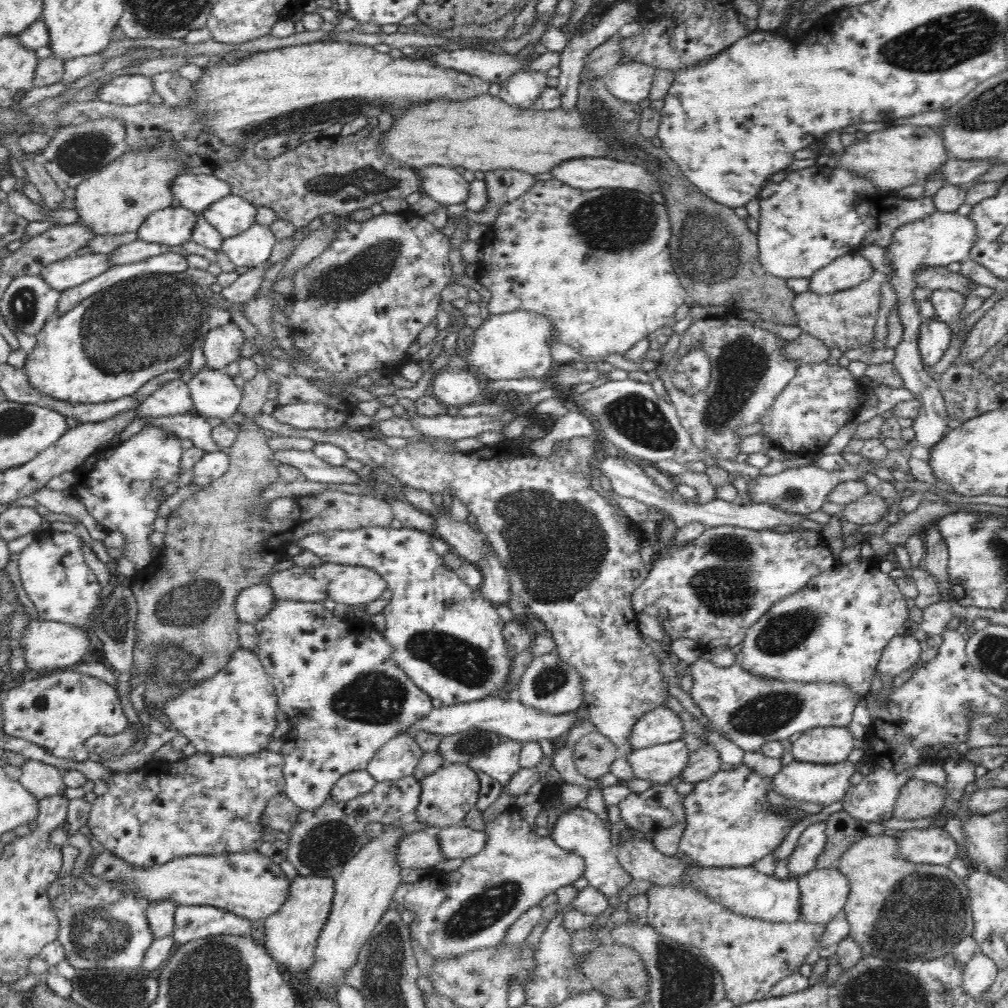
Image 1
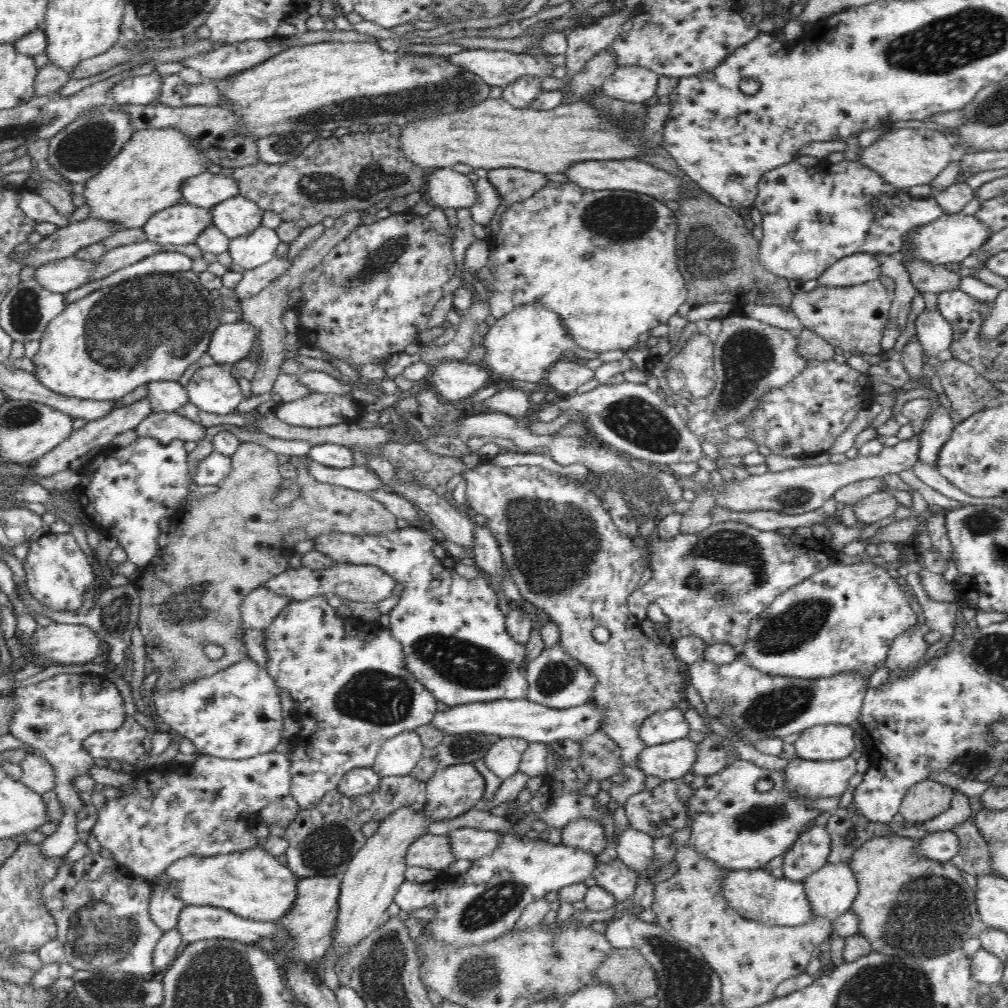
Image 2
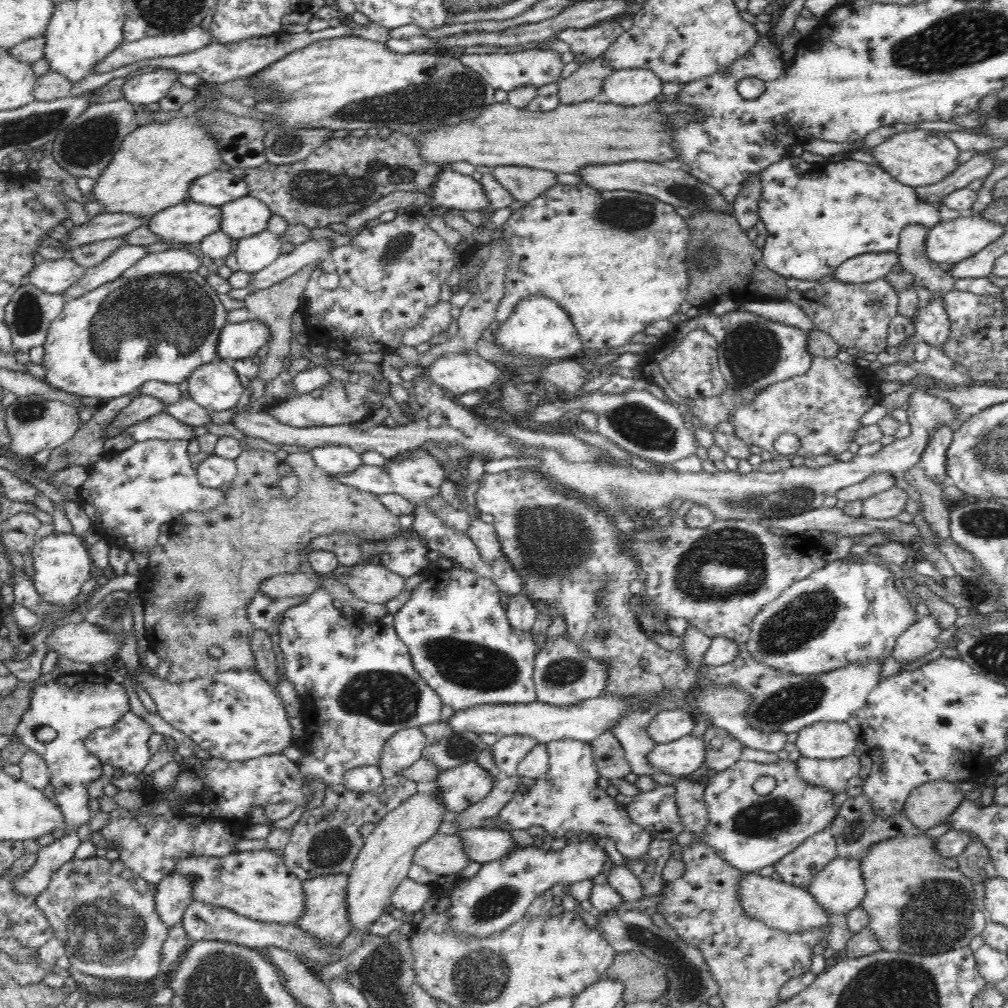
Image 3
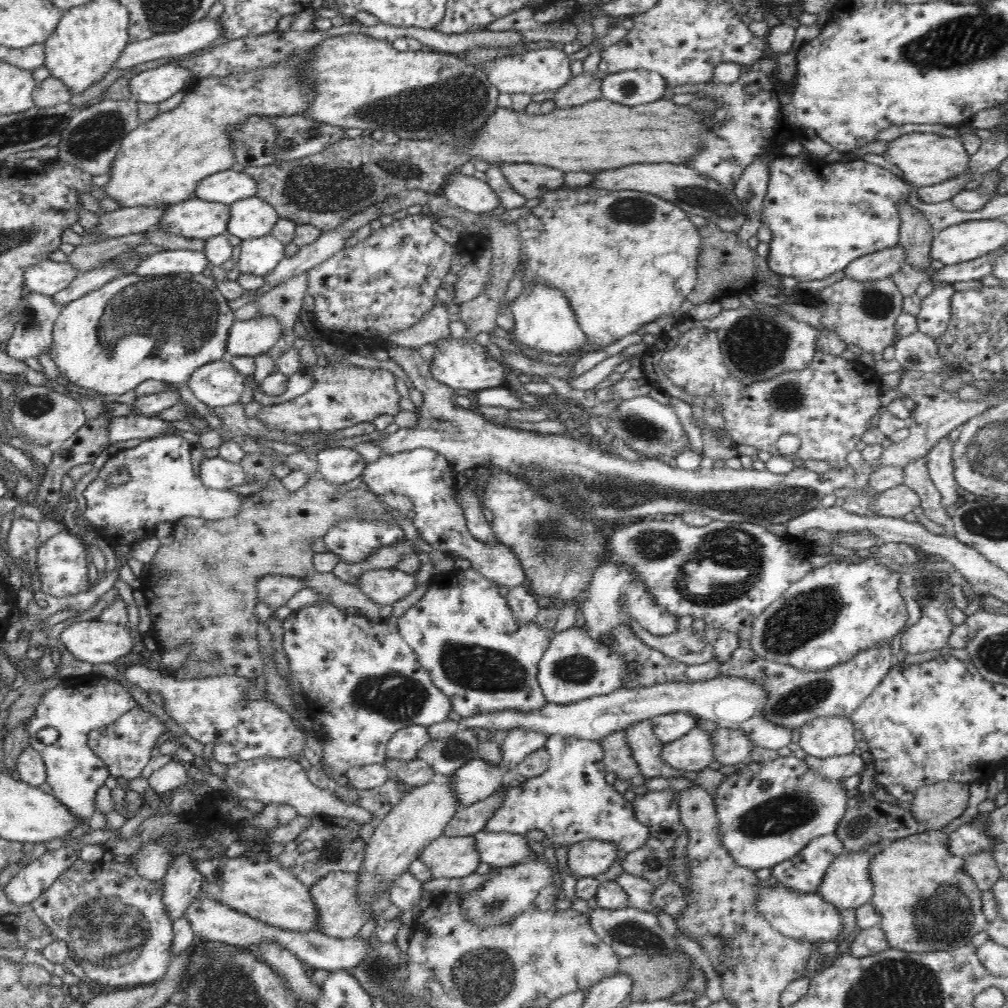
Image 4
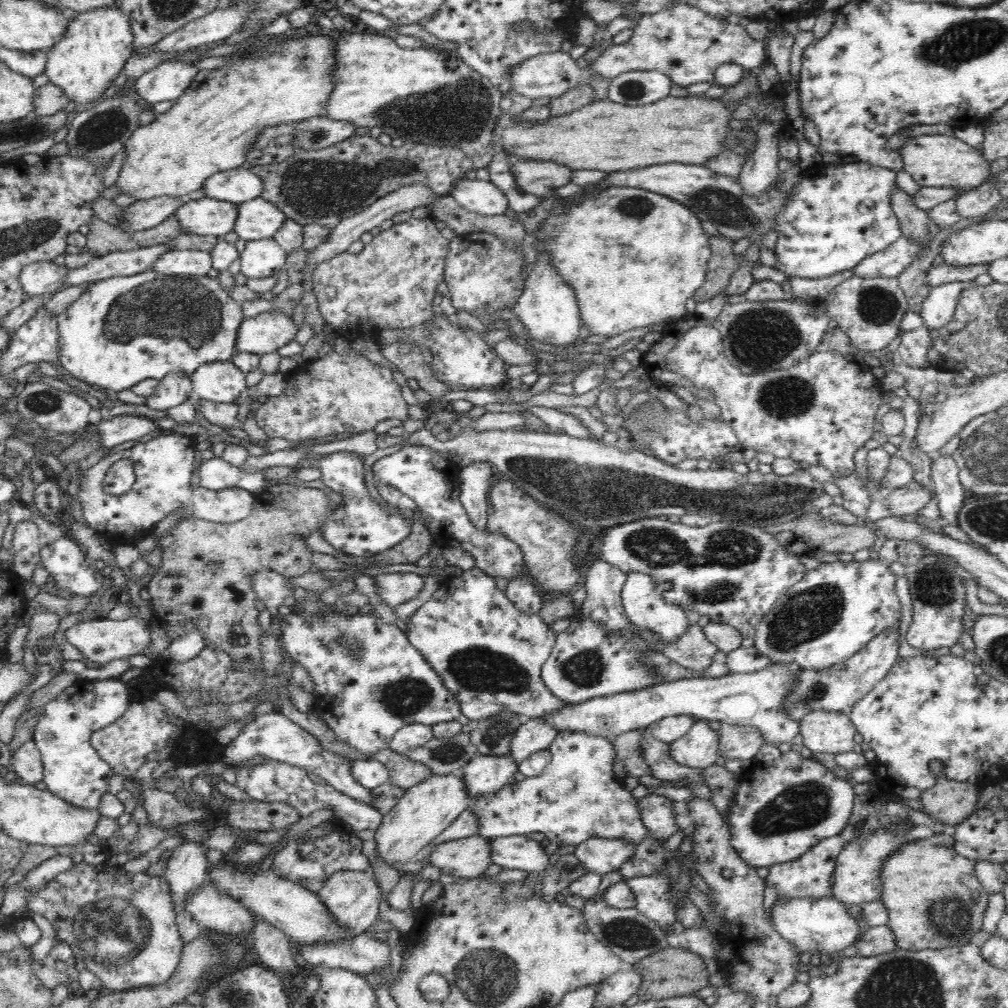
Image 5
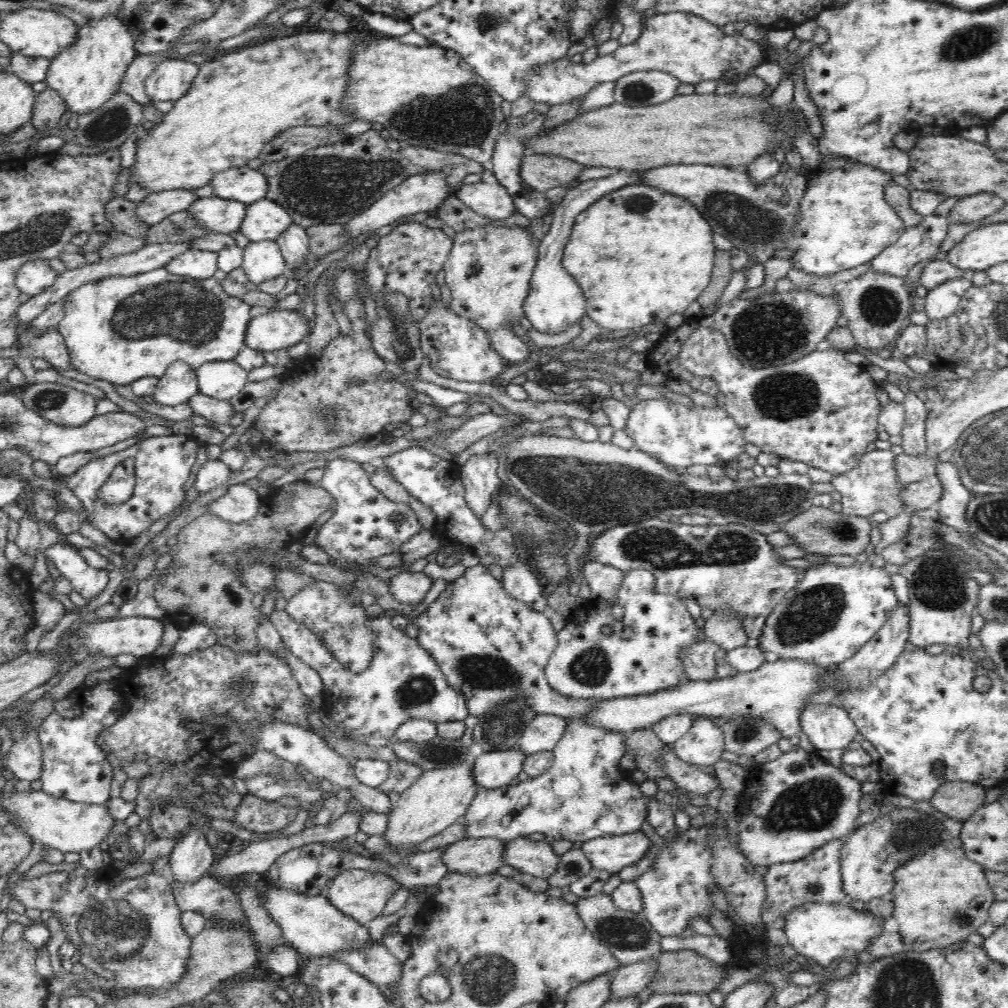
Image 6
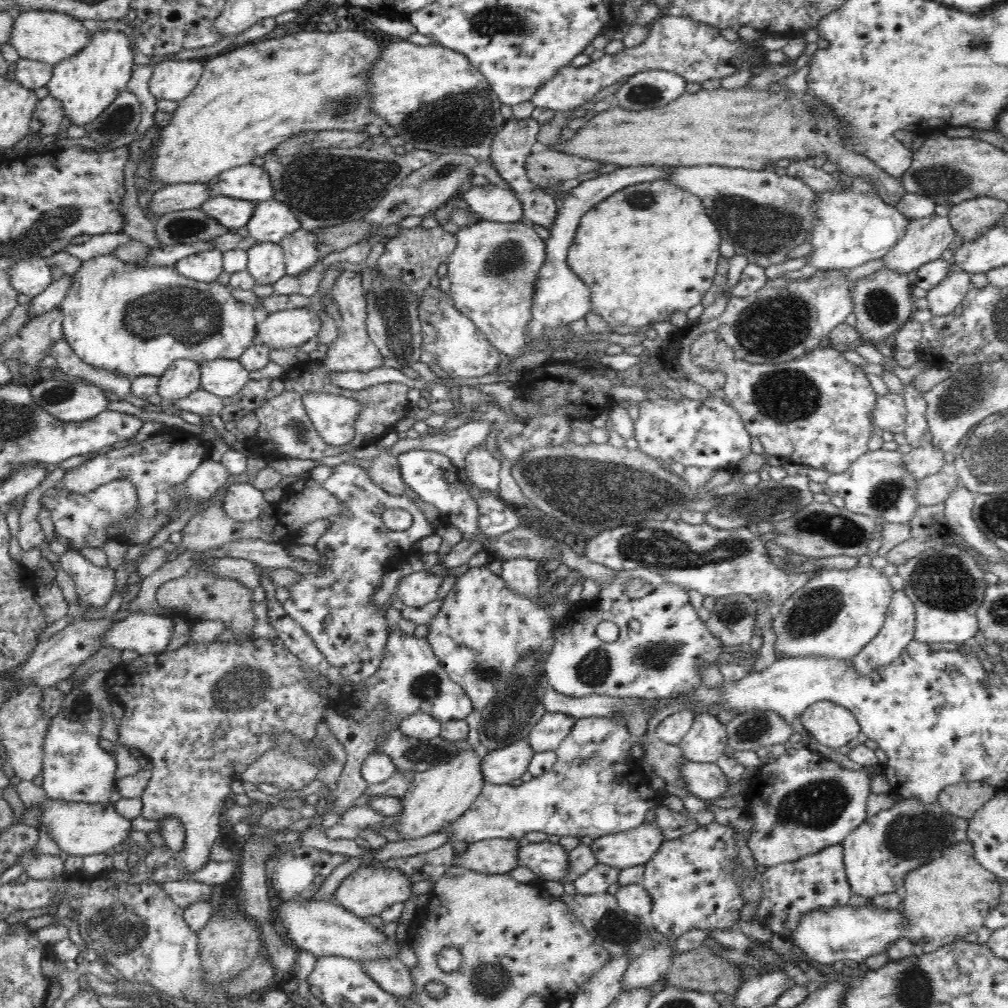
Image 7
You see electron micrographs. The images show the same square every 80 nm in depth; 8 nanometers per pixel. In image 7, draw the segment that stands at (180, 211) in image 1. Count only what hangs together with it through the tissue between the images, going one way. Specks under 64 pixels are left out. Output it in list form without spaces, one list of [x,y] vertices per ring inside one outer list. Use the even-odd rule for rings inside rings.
[[[216,195],[205,200],[199,206],[199,209],[217,220],[217,223],[224,228],[236,231],[238,228],[247,225],[252,216],[253,208],[258,203]]]

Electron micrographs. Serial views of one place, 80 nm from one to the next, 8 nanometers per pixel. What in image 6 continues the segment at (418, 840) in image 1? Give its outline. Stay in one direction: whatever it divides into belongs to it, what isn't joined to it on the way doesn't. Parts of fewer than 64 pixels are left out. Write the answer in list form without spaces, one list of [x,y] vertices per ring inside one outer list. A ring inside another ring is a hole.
[[[462,839],[445,847],[441,858],[452,872],[470,876],[497,872],[505,865],[503,852],[505,843],[500,839]]]

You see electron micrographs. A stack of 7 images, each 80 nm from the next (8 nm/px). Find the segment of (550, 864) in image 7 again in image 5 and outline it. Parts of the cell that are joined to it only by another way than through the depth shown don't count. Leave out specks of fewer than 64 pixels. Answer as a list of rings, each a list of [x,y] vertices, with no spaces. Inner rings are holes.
[[[497,836],[488,839],[491,862],[503,869],[544,873],[549,871],[549,856],[540,842],[528,836]]]

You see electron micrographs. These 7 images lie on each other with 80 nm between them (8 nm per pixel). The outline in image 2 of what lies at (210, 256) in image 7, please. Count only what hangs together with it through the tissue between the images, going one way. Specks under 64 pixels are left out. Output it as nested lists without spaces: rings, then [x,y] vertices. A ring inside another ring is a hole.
[[[160,251],[144,258],[144,260],[136,261],[134,264],[120,268],[111,275],[104,278],[85,283],[78,288],[69,290],[64,294],[65,304],[76,302],[84,296],[88,296],[90,292],[106,288],[106,286],[117,285],[119,282],[128,280],[134,276],[142,274],[154,273],[176,273],[187,272],[192,268],[193,259],[178,252]]]

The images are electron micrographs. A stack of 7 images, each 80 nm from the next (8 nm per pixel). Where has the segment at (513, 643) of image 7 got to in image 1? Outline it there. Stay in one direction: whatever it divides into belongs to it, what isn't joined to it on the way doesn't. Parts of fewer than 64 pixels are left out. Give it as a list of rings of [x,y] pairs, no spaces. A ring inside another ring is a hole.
[[[368,526],[356,530],[324,531],[298,538],[291,544],[302,547],[304,551],[312,552],[323,563],[371,568],[386,581],[387,590],[392,592],[392,599],[383,610],[386,620],[383,635],[388,645],[392,647],[392,661],[396,661],[396,665],[430,698],[439,698],[442,706],[450,706],[495,696],[499,688],[506,686],[514,690],[512,696],[516,696],[519,681],[511,685],[504,683],[505,676],[509,675],[512,662],[517,657],[516,655],[510,657],[510,651],[506,647],[503,637],[505,622],[498,615],[496,606],[482,599],[481,586],[475,590],[469,588],[460,580],[460,576],[444,566],[443,559],[432,548],[432,539],[433,533],[415,529],[402,527],[397,530],[390,527]],[[446,600],[454,600],[454,602],[445,606]]]

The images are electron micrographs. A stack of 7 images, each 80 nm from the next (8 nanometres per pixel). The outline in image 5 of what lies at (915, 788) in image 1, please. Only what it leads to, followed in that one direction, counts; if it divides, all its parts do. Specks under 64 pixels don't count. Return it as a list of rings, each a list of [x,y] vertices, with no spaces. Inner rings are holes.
[[[938,760],[930,764],[930,770],[936,776],[936,784],[924,790],[919,800],[928,816],[951,829],[977,809],[980,787],[946,778],[944,766]]]

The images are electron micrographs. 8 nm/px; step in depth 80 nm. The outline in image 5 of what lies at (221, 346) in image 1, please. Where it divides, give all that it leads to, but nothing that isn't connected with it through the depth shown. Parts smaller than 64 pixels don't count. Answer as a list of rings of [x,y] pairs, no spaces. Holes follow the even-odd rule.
[[[268,311],[240,323],[235,350],[250,354],[266,354],[293,340],[298,327],[292,316],[278,311]]]

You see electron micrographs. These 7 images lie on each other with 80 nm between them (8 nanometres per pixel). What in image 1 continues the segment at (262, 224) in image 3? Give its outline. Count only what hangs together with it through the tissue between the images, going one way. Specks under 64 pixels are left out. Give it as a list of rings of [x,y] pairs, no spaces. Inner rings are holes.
[[[230,193],[202,211],[205,219],[224,237],[236,236],[256,223],[256,206]]]

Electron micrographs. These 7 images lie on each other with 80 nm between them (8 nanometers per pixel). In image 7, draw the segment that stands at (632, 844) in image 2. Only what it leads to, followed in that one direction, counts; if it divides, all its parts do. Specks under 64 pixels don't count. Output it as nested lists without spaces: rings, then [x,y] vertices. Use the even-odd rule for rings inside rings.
[[[608,717],[576,719],[568,736],[556,748],[557,761],[549,771],[528,782],[492,784],[486,781],[474,804],[458,820],[450,822],[440,831],[448,833],[448,842],[457,845],[496,838],[520,840],[528,832],[581,839],[584,836],[604,836],[638,828],[644,823],[646,812],[663,803],[665,794],[652,790],[648,786],[650,774],[644,773],[639,762],[631,760],[629,752],[634,740],[626,725],[612,722]]]

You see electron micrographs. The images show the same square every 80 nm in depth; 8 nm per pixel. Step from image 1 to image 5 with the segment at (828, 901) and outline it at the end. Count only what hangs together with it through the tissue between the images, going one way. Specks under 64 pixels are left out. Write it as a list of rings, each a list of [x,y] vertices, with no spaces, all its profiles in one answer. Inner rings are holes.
[[[878,828],[874,832],[868,832],[862,838],[856,838],[856,842],[845,844],[838,855],[832,877],[832,899],[839,900],[842,904],[862,904],[878,900],[881,897],[882,887],[880,882],[880,867],[884,861],[904,843],[911,843],[905,834],[897,834],[893,830]]]

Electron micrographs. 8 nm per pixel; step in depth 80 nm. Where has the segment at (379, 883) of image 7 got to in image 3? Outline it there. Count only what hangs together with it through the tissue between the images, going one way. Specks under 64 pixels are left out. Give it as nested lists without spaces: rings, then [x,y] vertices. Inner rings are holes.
[[[342,872],[322,874],[316,878],[303,880],[305,909],[297,920],[297,927],[317,938],[320,944],[338,945],[342,942],[353,930],[353,924],[348,920],[348,909],[345,903],[347,886],[348,874]]]

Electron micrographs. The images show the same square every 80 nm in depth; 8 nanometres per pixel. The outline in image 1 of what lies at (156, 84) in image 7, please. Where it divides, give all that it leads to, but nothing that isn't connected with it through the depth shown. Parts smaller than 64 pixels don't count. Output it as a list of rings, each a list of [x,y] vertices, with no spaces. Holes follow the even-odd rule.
[[[118,76],[110,80],[108,84],[102,84],[96,94],[96,99],[121,106],[142,104],[148,102],[155,92],[153,87],[152,81],[146,76]]]

